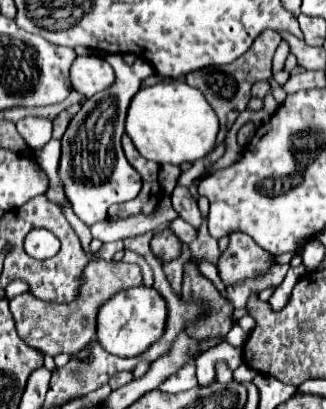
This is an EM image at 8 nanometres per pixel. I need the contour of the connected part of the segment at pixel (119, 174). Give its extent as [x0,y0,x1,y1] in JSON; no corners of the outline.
[59,55,155,227]

